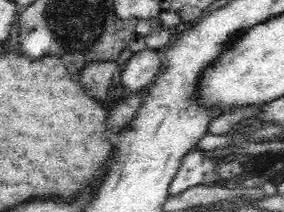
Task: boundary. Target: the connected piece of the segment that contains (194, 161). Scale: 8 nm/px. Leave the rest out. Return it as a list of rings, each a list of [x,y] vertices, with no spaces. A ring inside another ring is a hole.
[[[191,149],[190,154],[184,156],[176,176],[168,186],[168,196],[176,196],[198,184],[214,186],[220,182],[221,178],[216,174],[216,166],[220,164],[220,160],[222,158],[206,158],[202,150]]]

